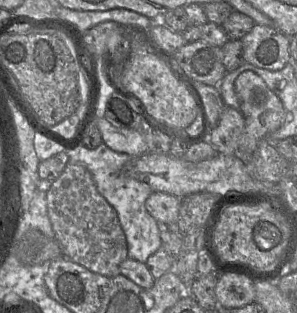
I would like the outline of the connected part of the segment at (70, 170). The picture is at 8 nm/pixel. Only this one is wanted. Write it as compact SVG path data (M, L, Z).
M68 163L61 175L50 185L46 194L48 216L63 257L91 272L113 278L120 274L120 264L128 258L125 233L115 209L98 192L93 176L82 164Z

